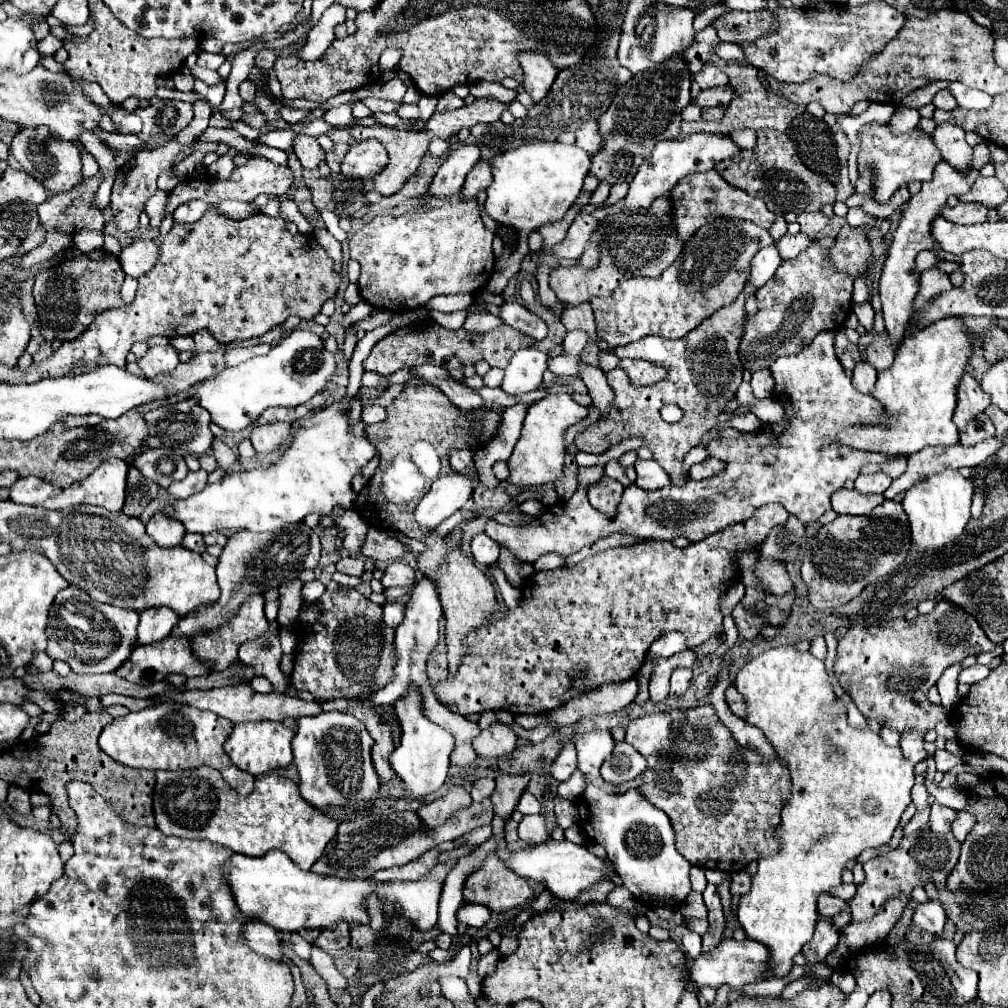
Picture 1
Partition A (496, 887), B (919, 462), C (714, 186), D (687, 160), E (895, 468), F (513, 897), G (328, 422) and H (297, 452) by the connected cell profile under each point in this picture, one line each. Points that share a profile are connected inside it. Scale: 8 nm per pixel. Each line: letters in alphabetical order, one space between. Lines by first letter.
A F
B
C
D
E
G H

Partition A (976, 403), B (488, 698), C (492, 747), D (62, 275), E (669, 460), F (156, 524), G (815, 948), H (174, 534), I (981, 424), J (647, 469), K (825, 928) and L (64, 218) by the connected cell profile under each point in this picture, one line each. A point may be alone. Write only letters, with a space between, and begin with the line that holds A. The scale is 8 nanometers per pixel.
A
B
C
D
E
F H
G K
I
J
L

